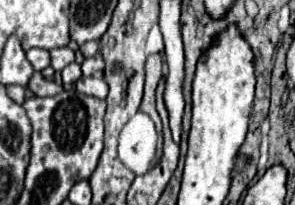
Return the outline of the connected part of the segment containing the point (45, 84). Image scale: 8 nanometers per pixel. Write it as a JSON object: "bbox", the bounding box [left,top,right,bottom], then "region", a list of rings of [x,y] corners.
{"bbox":[28,73,64,97],"region":[[[36,73],[36,75],[30,79],[30,85],[28,85],[28,87],[30,87],[30,89],[34,91],[34,95],[38,95],[38,97],[52,97],[52,95],[58,95],[60,91],[64,91],[60,83],[56,83],[54,79],[44,79],[40,73]]]}

